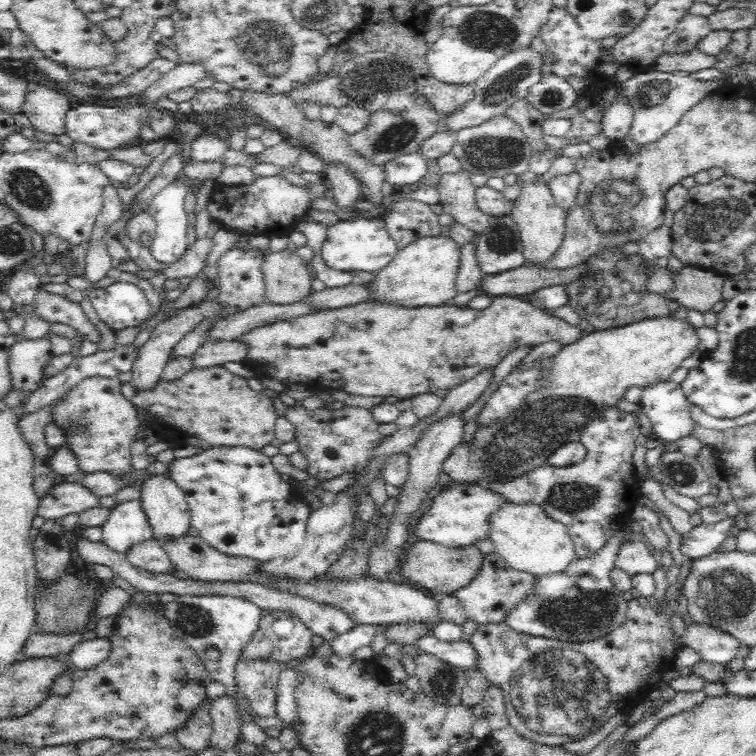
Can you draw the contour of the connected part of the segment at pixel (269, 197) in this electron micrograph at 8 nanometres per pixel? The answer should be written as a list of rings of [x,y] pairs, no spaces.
[[[282,175],[254,176],[248,185],[240,186],[216,183],[205,210],[220,227],[244,236],[288,237],[304,218],[304,212],[310,208],[313,197],[324,196],[327,186],[321,183],[309,187],[308,190],[298,188]]]

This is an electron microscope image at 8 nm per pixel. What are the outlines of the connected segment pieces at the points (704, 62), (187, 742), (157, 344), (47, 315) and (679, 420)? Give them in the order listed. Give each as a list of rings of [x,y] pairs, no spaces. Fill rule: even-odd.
[[[697,49],[682,52],[682,54],[666,54],[665,52],[656,60],[654,70],[668,74],[690,74],[712,68],[714,62],[716,62],[714,56],[707,56]]]
[[[204,699],[194,709],[187,722],[175,730],[179,744],[194,751],[202,750],[210,745],[212,728],[212,717],[210,716],[211,699]]]
[[[215,302],[204,303],[201,307],[199,305],[200,303],[197,306],[178,310],[176,316],[160,322],[150,334],[150,339],[137,350],[137,355],[131,368],[132,381],[130,382],[136,391],[151,389],[159,381],[169,354],[173,352],[174,345],[180,342],[190,330],[194,330],[204,317],[217,315],[221,309]]]
[[[40,286],[31,305],[34,312],[44,320],[71,327],[93,343],[98,344],[100,341],[99,333],[82,313],[80,305],[68,300],[64,295],[50,293]]]
[[[667,379],[643,388],[640,412],[647,414],[658,440],[665,444],[692,435],[696,425],[689,411],[686,393],[678,383]]]

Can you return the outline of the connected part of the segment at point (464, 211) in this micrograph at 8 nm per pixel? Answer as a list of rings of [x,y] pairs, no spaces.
[[[462,168],[454,174],[443,174],[437,186],[438,203],[444,213],[479,235],[487,227],[489,217],[475,209],[476,188],[470,177]]]

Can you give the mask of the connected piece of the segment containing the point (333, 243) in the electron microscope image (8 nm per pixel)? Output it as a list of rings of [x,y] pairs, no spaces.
[[[382,217],[355,218],[351,221],[338,221],[328,228],[328,236],[322,244],[322,256],[328,266],[349,272],[375,273],[388,266],[398,252],[396,243],[390,238]]]

